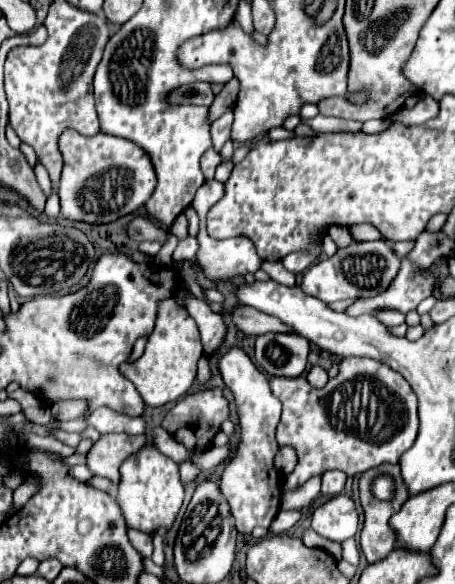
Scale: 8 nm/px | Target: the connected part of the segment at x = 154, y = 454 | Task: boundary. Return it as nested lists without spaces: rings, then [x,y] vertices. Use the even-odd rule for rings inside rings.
[[[148,442],[136,454],[126,458],[120,466],[120,486],[116,500],[130,528],[136,528],[146,534],[152,534],[160,528],[168,530],[184,502],[184,486],[180,482],[178,464]]]

